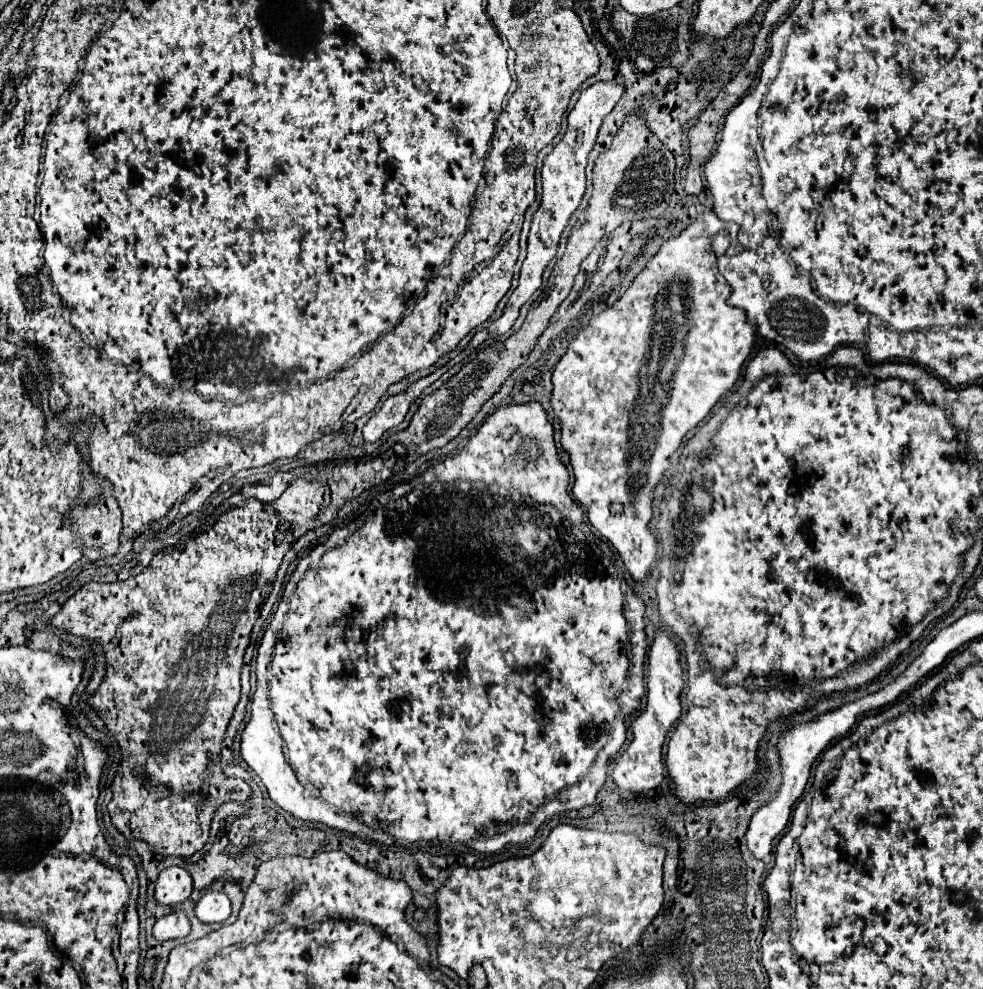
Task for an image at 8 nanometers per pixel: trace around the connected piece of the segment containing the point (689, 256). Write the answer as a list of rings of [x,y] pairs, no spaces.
[[[707,210],[703,214],[699,214],[695,218],[693,224],[689,224],[679,236],[669,238],[667,242],[663,242],[661,250],[645,264],[645,268],[633,278],[631,286],[627,288],[627,292],[607,310],[603,310],[601,314],[593,316],[593,320],[569,342],[567,352],[559,358],[559,362],[553,368],[553,392],[551,392],[551,406],[555,416],[559,418],[561,424],[561,446],[563,450],[569,454],[569,464],[571,464],[571,472],[573,472],[573,496],[575,500],[585,506],[587,510],[587,518],[589,522],[617,548],[617,552],[623,558],[625,568],[629,570],[629,574],[633,576],[635,582],[643,582],[653,568],[655,556],[657,556],[657,540],[655,534],[649,530],[649,522],[653,516],[653,498],[655,498],[655,488],[659,486],[659,482],[663,480],[665,472],[671,466],[669,456],[681,446],[685,434],[689,430],[693,430],[709,412],[711,408],[721,400],[723,394],[727,394],[739,374],[741,374],[741,366],[747,360],[753,342],[755,342],[755,326],[747,322],[745,310],[741,308],[733,308],[725,302],[725,298],[731,296],[731,286],[727,284],[727,280],[719,274],[717,270],[717,256],[711,250],[711,242],[715,238],[715,234],[719,232],[727,232],[731,240],[737,240],[737,224],[735,222],[725,222],[721,218],[717,218],[717,214],[713,210]]]

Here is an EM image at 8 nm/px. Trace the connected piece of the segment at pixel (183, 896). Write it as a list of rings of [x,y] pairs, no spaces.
[[[181,866],[165,868],[155,882],[155,900],[161,904],[179,904],[191,896],[193,880]]]

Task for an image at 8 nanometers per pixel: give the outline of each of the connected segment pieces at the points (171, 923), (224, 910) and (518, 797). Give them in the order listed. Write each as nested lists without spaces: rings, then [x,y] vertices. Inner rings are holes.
[[[181,910],[159,918],[153,926],[153,936],[161,942],[169,938],[185,938],[189,932],[191,932],[191,922]]]
[[[223,892],[205,894],[195,908],[195,916],[201,922],[225,922],[231,914],[231,902]]]
[[[539,402],[499,406],[457,456],[439,462],[437,474],[447,482],[433,480],[433,484],[413,484],[413,488],[399,500],[391,500],[381,508],[373,504],[375,508],[364,516],[369,517],[365,524],[359,524],[357,518],[349,526],[336,528],[325,543],[317,545],[299,561],[285,586],[273,620],[261,638],[255,665],[257,687],[251,701],[251,718],[241,734],[241,758],[261,778],[269,798],[277,806],[297,820],[323,822],[329,828],[337,828],[359,838],[371,838],[383,846],[393,846],[395,838],[407,842],[443,842],[451,838],[467,842],[491,838],[505,830],[505,826],[527,822],[545,800],[549,800],[543,804],[547,808],[545,812],[551,816],[594,804],[597,792],[605,783],[609,760],[626,740],[623,722],[639,708],[641,696],[646,692],[644,660],[649,644],[643,630],[645,605],[624,582],[623,575],[617,572],[615,550],[611,544],[591,528],[587,518],[583,518],[583,508],[569,496],[569,474],[555,450],[553,424],[547,420],[543,406]],[[569,518],[583,522],[577,526]],[[365,824],[385,826],[391,836]]]

